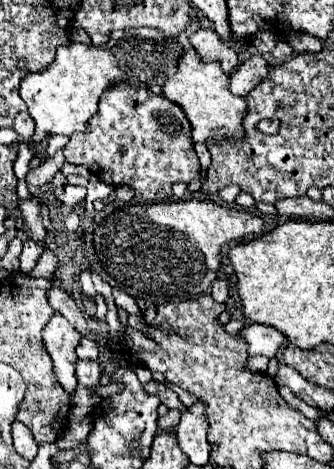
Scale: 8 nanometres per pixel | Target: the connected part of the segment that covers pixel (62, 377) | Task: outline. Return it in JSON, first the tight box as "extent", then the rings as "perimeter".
{"extent":[42,312,82,394],"perimeter":[[[58,312],[42,330],[42,342],[52,358],[54,376],[68,394],[74,394],[78,386],[76,346],[80,344],[80,338],[82,338],[80,332],[68,320],[64,320]]]}

